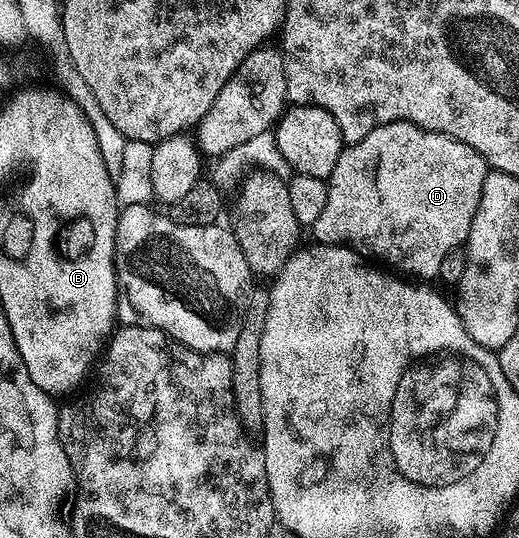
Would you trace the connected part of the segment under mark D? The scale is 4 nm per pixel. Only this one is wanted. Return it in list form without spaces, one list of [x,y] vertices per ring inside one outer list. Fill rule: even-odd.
[[[396,121],[383,127],[375,127],[375,131],[363,135],[363,139],[359,139],[359,143],[345,145],[342,148],[339,163],[335,163],[335,171],[331,171],[331,175],[327,179],[329,183],[327,204],[323,207],[323,212],[319,214],[319,219],[315,219],[315,223],[311,226],[312,240],[319,245],[345,245],[361,254],[362,258],[372,259],[374,262],[382,261],[382,263],[377,263],[409,279],[429,279],[425,277],[437,279],[439,278],[439,267],[447,256],[447,251],[462,248],[469,238],[471,219],[475,219],[475,211],[479,207],[479,195],[483,195],[483,179],[486,172],[487,166],[485,160],[479,155],[479,151],[467,147],[467,143],[463,143],[459,139],[448,137],[446,133],[436,133],[418,125],[411,125],[408,121]]]

